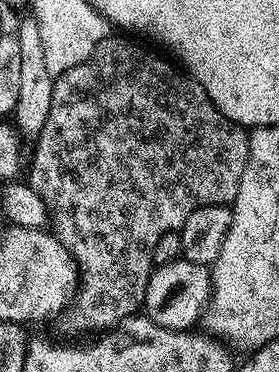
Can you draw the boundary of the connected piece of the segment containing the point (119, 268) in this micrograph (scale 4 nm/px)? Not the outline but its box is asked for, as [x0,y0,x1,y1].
[29,36,248,334]

